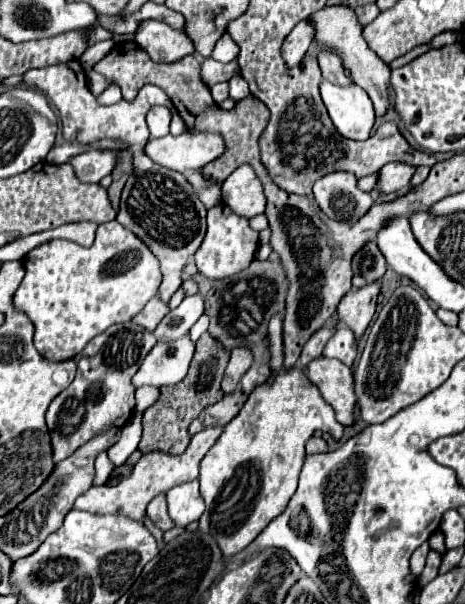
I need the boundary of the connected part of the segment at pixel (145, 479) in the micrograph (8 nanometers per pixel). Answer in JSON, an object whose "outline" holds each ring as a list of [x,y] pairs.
{"outline":[[[213,426],[213,428],[201,430],[199,434],[193,436],[191,444],[187,446],[185,454],[181,454],[181,456],[173,456],[173,454],[159,452],[159,450],[143,454],[143,458],[135,464],[131,476],[125,478],[119,486],[113,486],[113,488],[109,488],[109,486],[93,486],[93,488],[89,488],[85,494],[81,494],[77,498],[75,508],[91,512],[91,514],[123,514],[123,516],[131,516],[135,520],[143,520],[145,508],[147,508],[149,518],[161,530],[167,532],[169,528],[175,526],[175,522],[167,514],[167,500],[165,500],[165,494],[161,494],[161,492],[171,490],[175,484],[183,484],[183,482],[195,480],[199,476],[199,462],[209,452],[209,448],[215,444],[215,440],[221,436],[221,432],[223,432],[223,426]]]}

